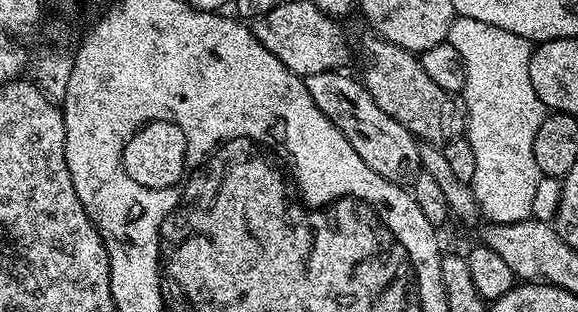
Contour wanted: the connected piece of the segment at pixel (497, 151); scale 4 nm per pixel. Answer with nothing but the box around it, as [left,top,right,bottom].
[447,16,547,224]

